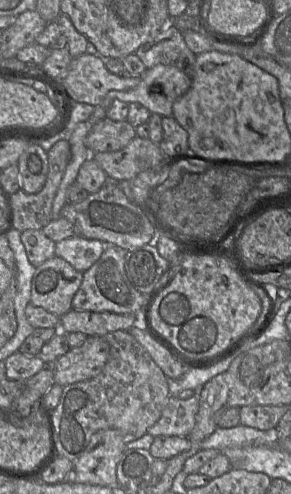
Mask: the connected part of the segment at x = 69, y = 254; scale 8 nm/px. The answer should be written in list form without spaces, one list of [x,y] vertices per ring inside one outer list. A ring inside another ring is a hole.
[[[74,236],[55,243],[55,256],[68,262],[77,271],[84,273],[100,258],[105,246],[99,240]]]

